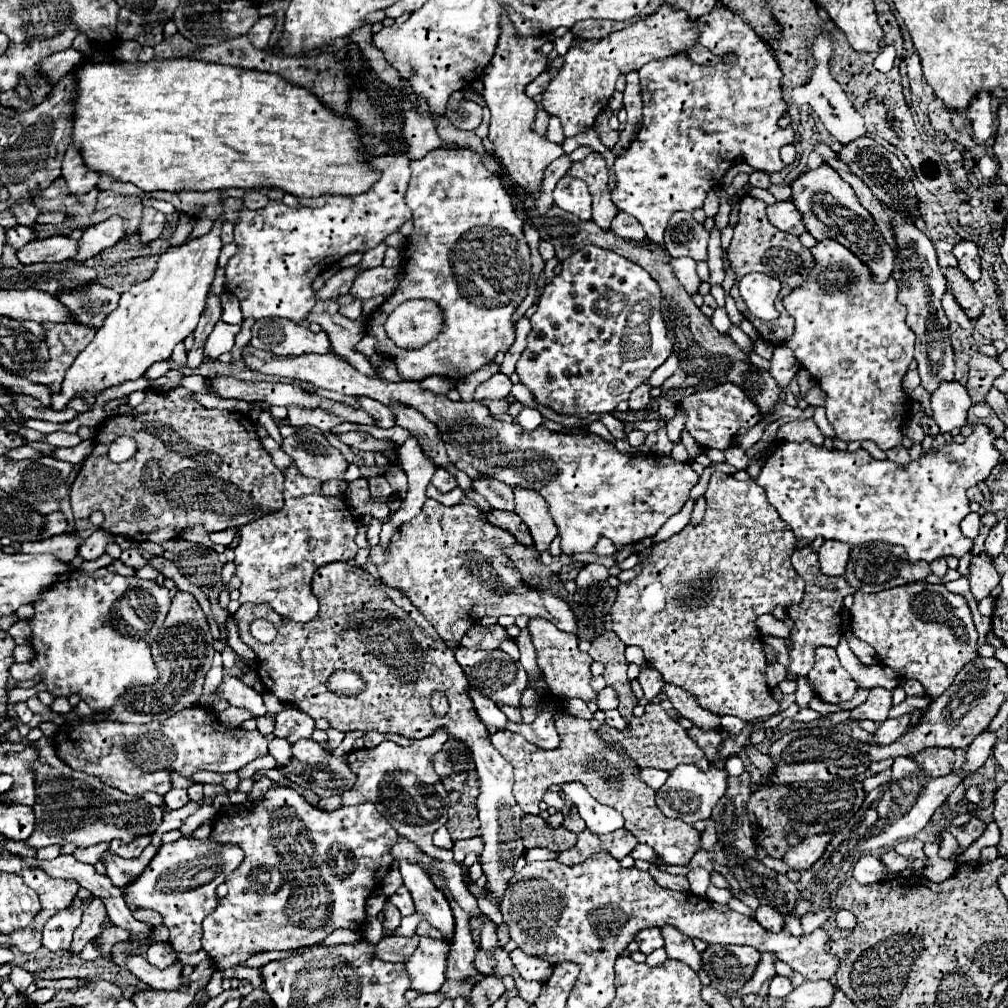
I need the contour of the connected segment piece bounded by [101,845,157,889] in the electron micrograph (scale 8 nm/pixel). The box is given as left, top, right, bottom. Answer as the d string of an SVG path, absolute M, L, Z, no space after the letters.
M145 847L145 851L141 853L141 857L137 859L121 859L121 857L113 857L113 853L105 853L103 855L103 863L107 867L107 877L113 881L113 885L117 885L119 889L127 889L151 863L151 859L155 857L157 849L155 847Z

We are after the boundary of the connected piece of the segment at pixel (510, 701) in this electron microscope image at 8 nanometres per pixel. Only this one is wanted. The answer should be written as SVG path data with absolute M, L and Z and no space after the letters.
M459 647L455 651L455 659L463 667L471 689L483 693L485 697L489 697L495 703L503 703L509 707L521 707L521 693L527 687L527 673L525 673L523 665L519 661L515 661L511 655L507 655L499 649L497 651L479 651L479 649Z

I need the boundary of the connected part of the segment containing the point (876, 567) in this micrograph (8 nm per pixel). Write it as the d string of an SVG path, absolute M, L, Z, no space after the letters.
M881 541L877 543L869 543L869 545L861 545L861 547L853 547L849 553L849 561L847 561L847 569L845 569L845 581L855 587L857 591L863 593L875 593L875 591L883 591L889 587L899 587L911 581L921 581L931 573L929 563L923 561L909 561L905 557L905 551L901 547L895 545L885 545Z

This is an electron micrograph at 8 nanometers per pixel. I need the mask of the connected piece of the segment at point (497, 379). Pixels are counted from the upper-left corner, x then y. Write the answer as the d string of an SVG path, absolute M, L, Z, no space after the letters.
M495 373L491 379L487 379L485 383L481 383L475 391L475 399L501 399L507 397L511 393L511 379L505 373Z

